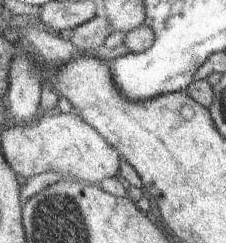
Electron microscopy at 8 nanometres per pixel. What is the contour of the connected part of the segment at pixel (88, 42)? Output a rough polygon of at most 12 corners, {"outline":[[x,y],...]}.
{"outline":[[96,16],[71,31],[70,41],[90,53],[117,31]]}

